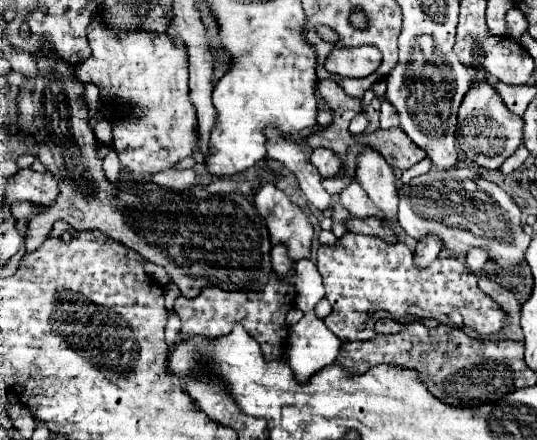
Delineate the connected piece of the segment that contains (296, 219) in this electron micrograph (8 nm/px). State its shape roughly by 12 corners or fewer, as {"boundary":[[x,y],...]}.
{"boundary":[[271,182],[255,206],[271,242],[285,242],[293,260],[309,258],[313,226]]}

